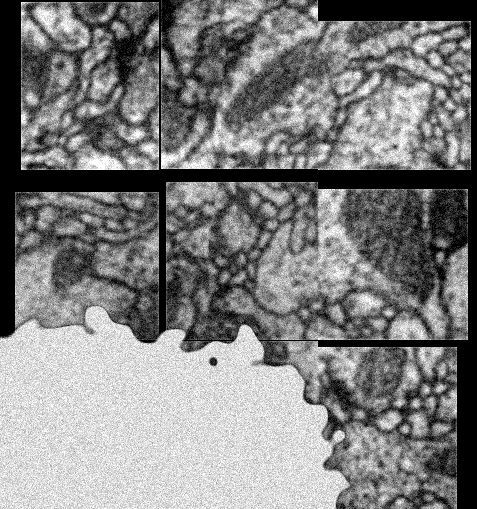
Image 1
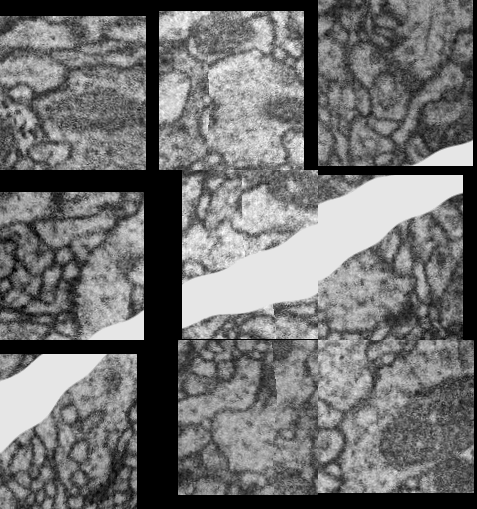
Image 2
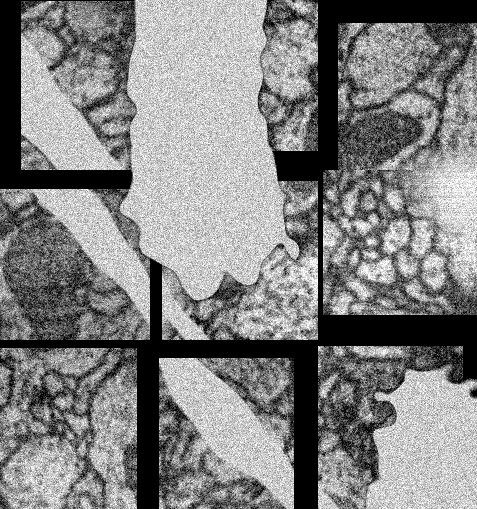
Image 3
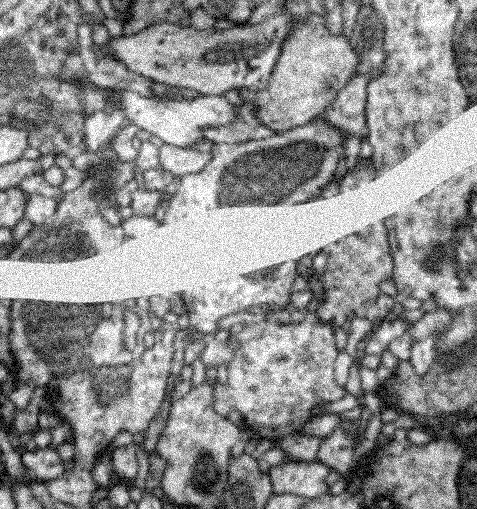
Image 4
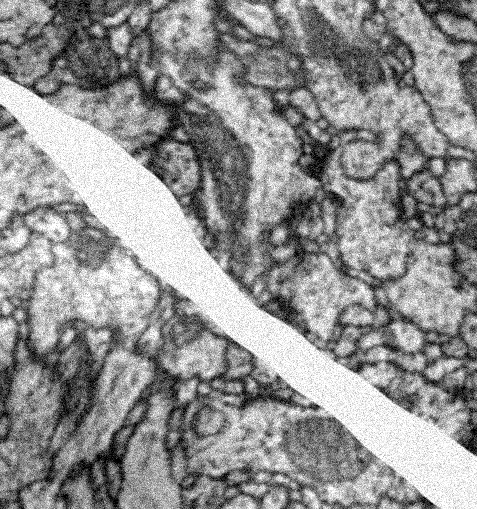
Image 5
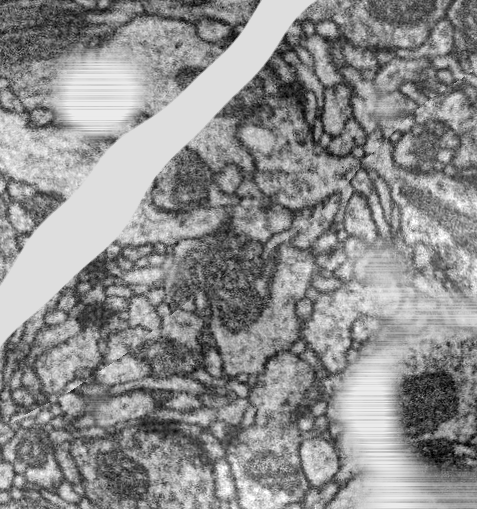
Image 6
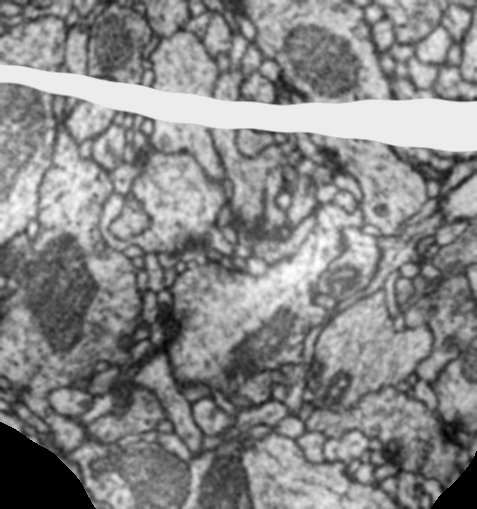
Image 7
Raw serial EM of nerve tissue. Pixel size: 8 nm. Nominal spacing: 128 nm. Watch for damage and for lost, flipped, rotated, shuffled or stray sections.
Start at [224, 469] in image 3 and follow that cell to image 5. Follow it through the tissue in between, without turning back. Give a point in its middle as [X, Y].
[460, 178]

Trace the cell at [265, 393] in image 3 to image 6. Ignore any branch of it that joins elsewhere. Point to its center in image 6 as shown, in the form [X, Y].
[329, 335]

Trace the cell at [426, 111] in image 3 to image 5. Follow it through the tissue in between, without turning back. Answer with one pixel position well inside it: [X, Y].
[311, 282]

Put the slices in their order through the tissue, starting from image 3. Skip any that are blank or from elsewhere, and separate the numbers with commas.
3, 4, 5, 7, 2, 1, 6

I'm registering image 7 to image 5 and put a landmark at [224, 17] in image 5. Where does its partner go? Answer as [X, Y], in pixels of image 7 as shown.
[113, 395]

